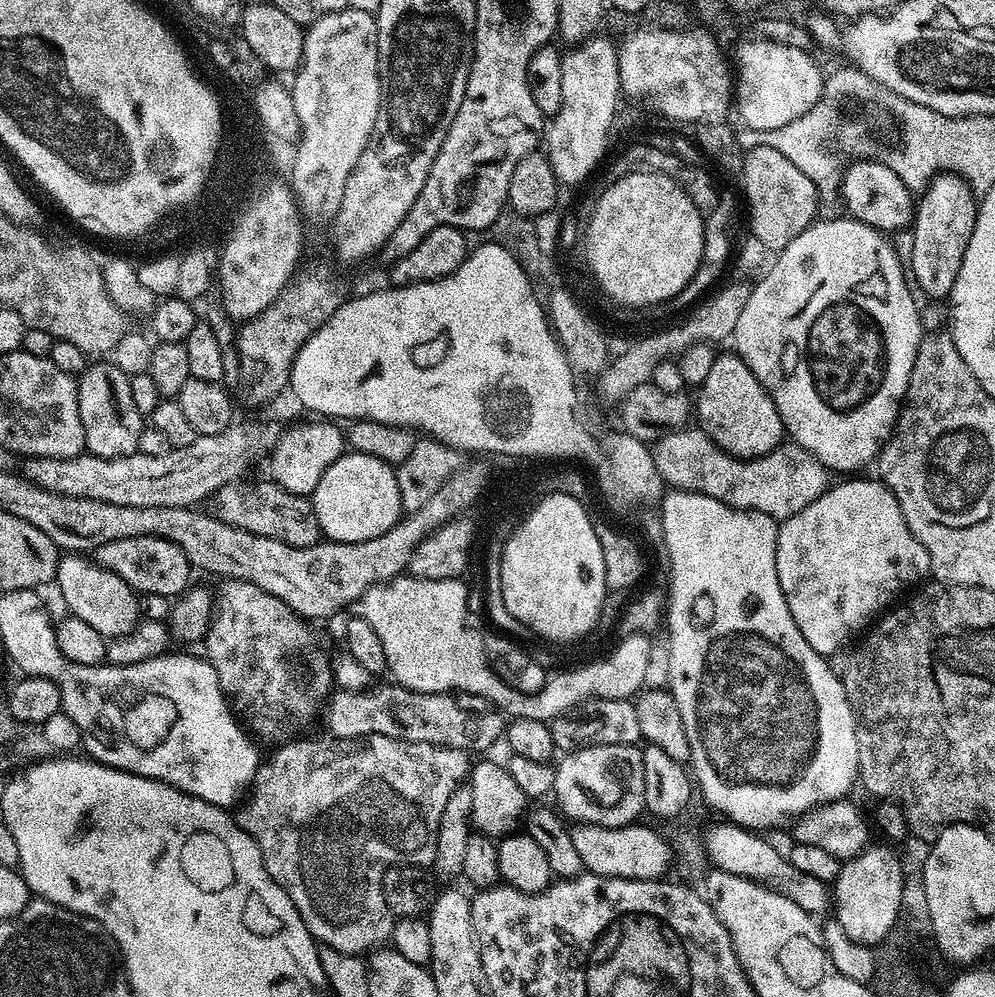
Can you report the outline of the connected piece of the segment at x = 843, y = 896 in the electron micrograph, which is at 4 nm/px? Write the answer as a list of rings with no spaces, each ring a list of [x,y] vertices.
[[[869,846],[865,848],[863,852],[859,852],[854,859],[843,861],[838,878],[834,881],[830,888],[830,900],[834,905],[834,912],[836,908],[836,917],[834,917],[835,923],[848,935],[848,937],[850,937],[851,940],[858,942],[859,944],[866,944],[869,946],[880,944],[886,934],[889,933],[891,926],[894,925],[895,919],[898,918],[898,908],[899,903],[902,902],[902,892],[905,878],[903,874],[903,866],[901,864],[901,857],[898,855],[897,849],[892,846],[884,847],[888,848],[875,848],[875,846]]]

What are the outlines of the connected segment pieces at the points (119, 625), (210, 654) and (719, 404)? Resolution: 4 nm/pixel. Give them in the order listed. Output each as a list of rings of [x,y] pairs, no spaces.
[[[61,555],[54,584],[55,587],[60,587],[60,596],[68,607],[67,611],[82,618],[82,622],[94,626],[94,630],[98,630],[98,634],[102,634],[105,638],[125,636],[136,628],[141,619],[140,602],[132,587],[122,582],[118,574],[101,567],[87,555]]]
[[[225,579],[221,584],[224,585],[214,592],[214,611],[208,633],[202,641],[203,651],[218,674],[225,696],[241,696],[239,715],[246,724],[248,719],[247,727],[271,746],[279,746],[295,737],[299,733],[296,731],[306,727],[319,712],[321,715],[334,688],[333,661],[330,656],[328,660],[327,650],[312,633],[313,625],[297,616],[290,606],[286,606],[286,602],[245,580]]]
[[[721,351],[714,360],[706,382],[698,386],[700,397],[694,400],[698,426],[722,450],[739,460],[753,460],[770,454],[785,443],[784,423],[766,390],[754,378],[750,366],[735,351]]]

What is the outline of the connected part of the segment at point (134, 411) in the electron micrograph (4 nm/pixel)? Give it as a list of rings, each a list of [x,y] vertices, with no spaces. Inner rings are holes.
[[[111,362],[105,364],[89,363],[88,369],[78,377],[78,410],[82,414],[84,447],[93,456],[107,460],[131,456],[138,449],[138,438],[146,427],[145,417],[141,416],[138,406],[134,406],[134,397],[130,394],[130,377]]]

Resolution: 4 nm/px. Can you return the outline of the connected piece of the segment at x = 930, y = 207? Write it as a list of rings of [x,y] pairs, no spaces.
[[[952,172],[933,175],[927,188],[919,193],[914,208],[914,223],[910,228],[910,276],[914,284],[916,279],[915,287],[920,287],[932,300],[943,301],[952,293],[954,278],[958,278],[958,266],[962,266],[962,254],[966,254],[966,246],[970,246],[970,234],[974,234],[977,207],[977,193],[972,191],[963,178]]]

